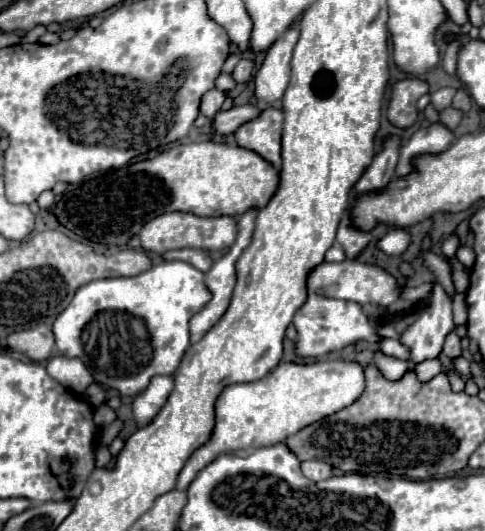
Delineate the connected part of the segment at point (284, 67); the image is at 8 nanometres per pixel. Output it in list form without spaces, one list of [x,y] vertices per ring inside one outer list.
[[[295,27],[287,29],[283,37],[279,37],[267,51],[261,69],[255,75],[255,97],[263,105],[279,103],[287,85],[289,85],[289,61],[293,47],[299,39],[299,31]]]

